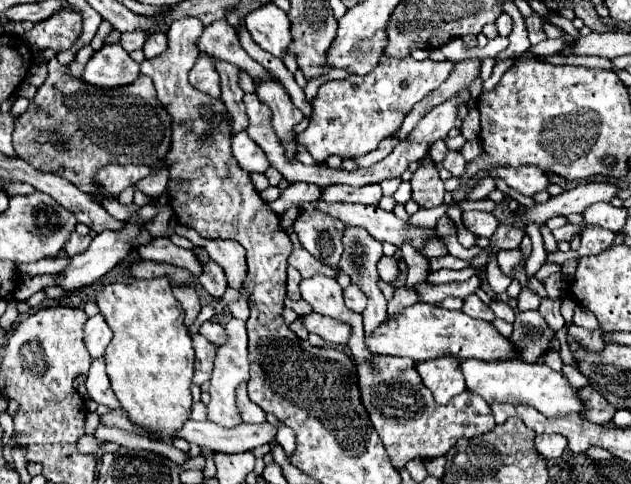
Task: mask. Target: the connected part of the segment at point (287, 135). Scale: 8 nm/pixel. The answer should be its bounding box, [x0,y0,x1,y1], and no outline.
[255,79,303,157]

